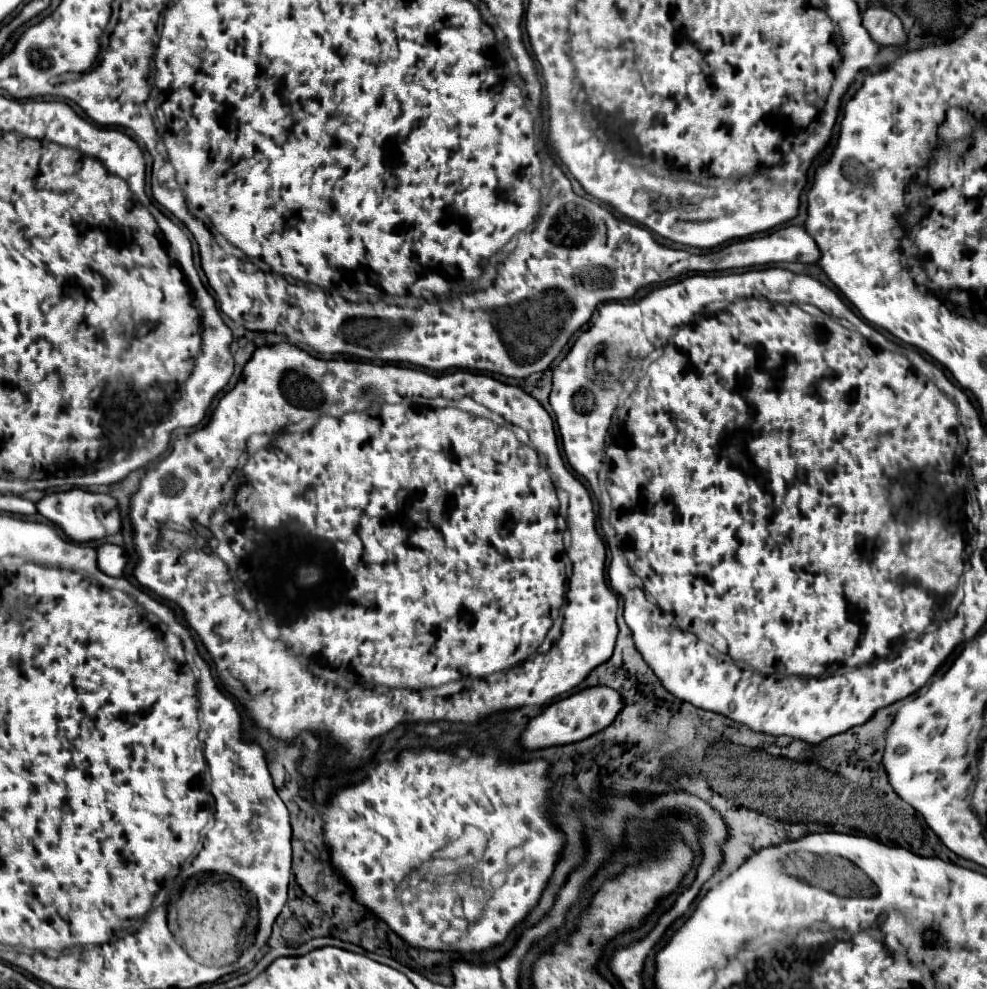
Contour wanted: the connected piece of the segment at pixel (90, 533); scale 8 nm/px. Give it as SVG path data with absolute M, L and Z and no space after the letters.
M73 488L67 492L55 492L47 494L37 502L37 512L59 526L71 540L75 542L87 542L87 540L99 540L109 534L119 532L121 528L121 516L117 510L117 502L109 494L93 494L81 488Z

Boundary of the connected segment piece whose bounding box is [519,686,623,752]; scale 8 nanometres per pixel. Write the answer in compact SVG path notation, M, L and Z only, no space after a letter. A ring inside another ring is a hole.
M587 688L581 690L577 694L571 694L569 698L563 698L559 702L553 702L551 706L545 708L543 714L539 714L537 718L533 718L527 728L523 730L519 744L523 750L541 750L541 748L549 748L549 746L561 746L561 744L573 744L579 740L585 740L587 736L603 730L605 726L611 724L611 720L615 720L615 716L619 714L619 710L623 708L621 696L611 690L611 688Z

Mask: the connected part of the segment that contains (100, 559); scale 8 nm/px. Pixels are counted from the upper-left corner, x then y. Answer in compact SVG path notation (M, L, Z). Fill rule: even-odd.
M101 544L97 546L97 566L107 576L119 576L123 574L123 568L127 564L127 558L123 556L123 548L115 544Z

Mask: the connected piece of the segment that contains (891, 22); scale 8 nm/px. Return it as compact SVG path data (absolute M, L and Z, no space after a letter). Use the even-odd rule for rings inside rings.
M869 8L863 14L863 26L879 46L905 46L907 42L901 20L885 8Z

